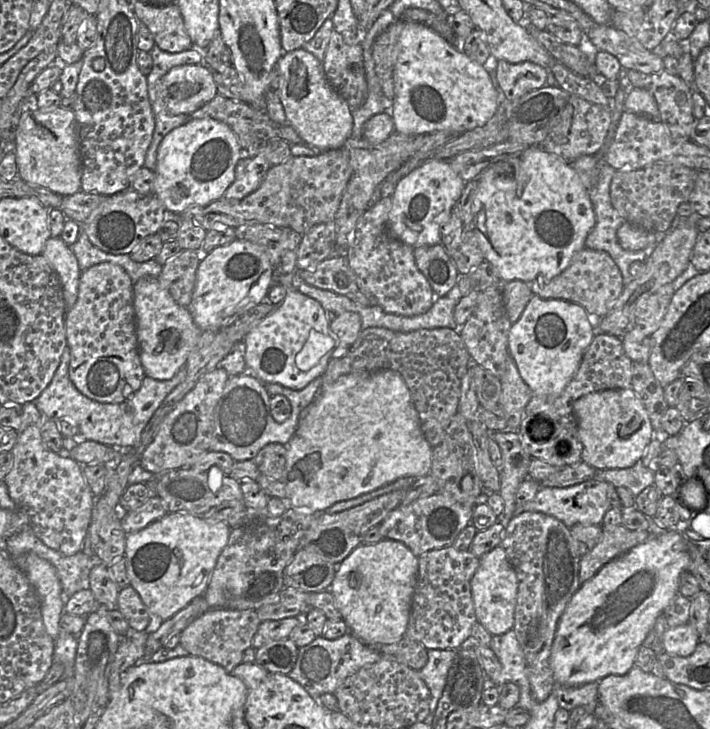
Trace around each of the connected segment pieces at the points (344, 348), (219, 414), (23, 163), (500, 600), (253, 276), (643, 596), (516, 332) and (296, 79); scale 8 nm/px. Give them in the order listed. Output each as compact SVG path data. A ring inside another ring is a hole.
M346 311L330 321L330 330L335 336L335 349L332 358L346 355L352 348L362 330L361 317L356 312Z
M244 340L235 344L232 351L220 362L229 376L229 380L215 409L214 431L209 445L209 451L220 451L229 454L234 461L253 460L258 452L267 444L279 443L287 445L294 435L301 411L309 406L319 393L322 377L317 377L301 390L285 390L276 395L285 396L292 407L291 416L283 423L278 423L271 415L271 396L265 384L253 375L245 362L246 347Z
M27 106L21 112L16 128L14 154L18 177L25 182L45 187L60 196L81 191L82 165L77 122L72 109L57 106L42 110Z
M501 545L493 548L480 558L479 566L471 579L470 587L476 620L492 636L502 635L513 629L518 580L515 570Z
M234 240L213 249L199 263L192 302L187 307L202 331L223 330L250 308L264 302L273 285L273 267L262 247Z
M675 529L652 535L579 587L559 619L552 644L550 665L555 682L579 686L630 671L656 619L679 593L680 575L690 565L688 541Z
M533 295L519 320L512 324L508 336L509 355L534 396L558 396L576 374L583 355L597 334L600 319L593 319L579 304L560 299L541 299Z
M300 48L284 53L276 63L278 94L289 124L305 144L318 152L340 149L351 137L352 109L328 81L322 63Z

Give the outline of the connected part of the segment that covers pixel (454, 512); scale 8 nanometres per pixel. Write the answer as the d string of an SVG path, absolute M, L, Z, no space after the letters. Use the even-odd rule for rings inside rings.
M437 493L419 498L408 505L400 505L380 524L384 539L405 544L419 557L433 549L452 545L458 534L471 523L474 507L464 506L448 495Z

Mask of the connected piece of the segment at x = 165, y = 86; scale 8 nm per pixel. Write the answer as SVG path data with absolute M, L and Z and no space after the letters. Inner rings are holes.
M205 64L171 68L160 80L159 96L172 115L191 115L218 94Z

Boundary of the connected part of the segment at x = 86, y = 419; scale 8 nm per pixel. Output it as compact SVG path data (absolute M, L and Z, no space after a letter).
M66 346L52 381L33 403L46 419L63 419L74 423L79 429L79 440L94 441L111 447L137 447L155 412L187 375L185 364L170 380L145 376L140 389L132 398L120 404L99 403L84 396L73 385L69 379L69 364L70 350Z

